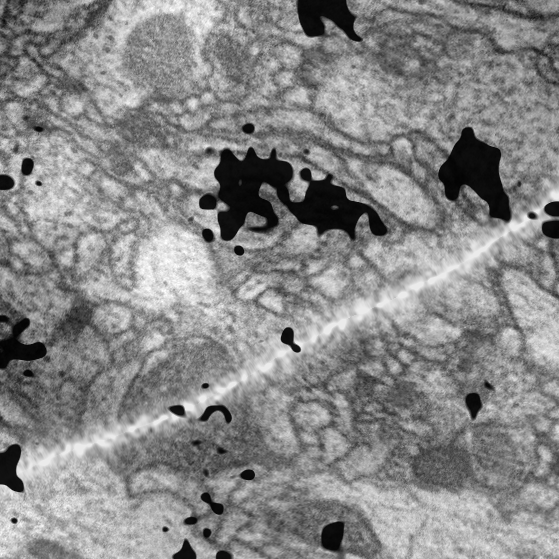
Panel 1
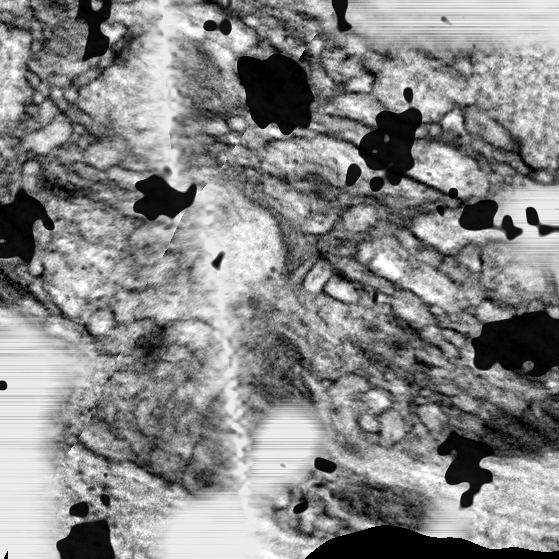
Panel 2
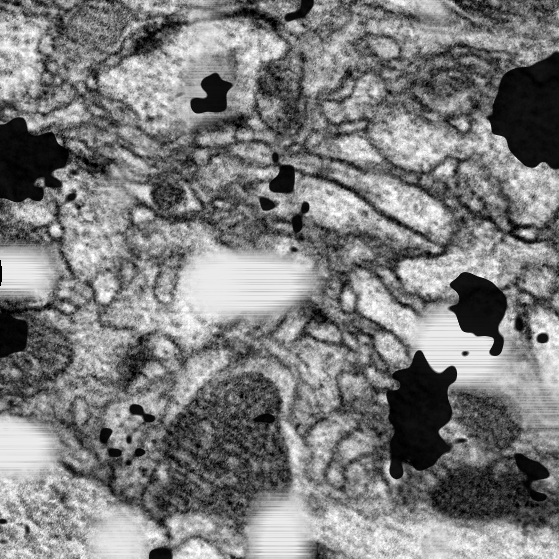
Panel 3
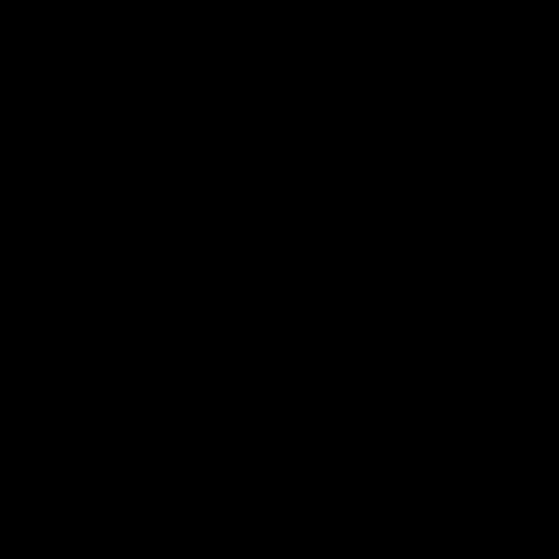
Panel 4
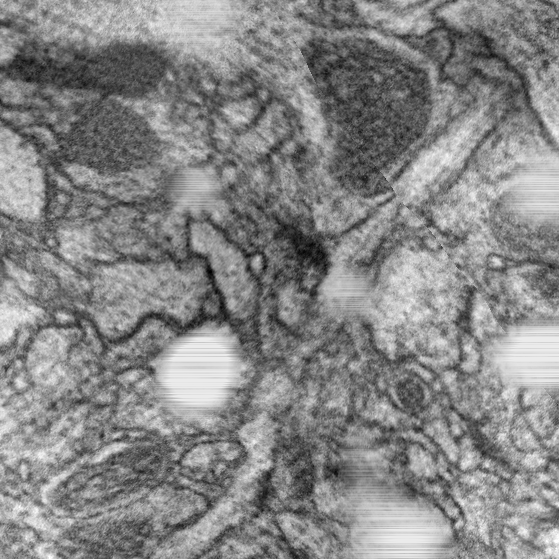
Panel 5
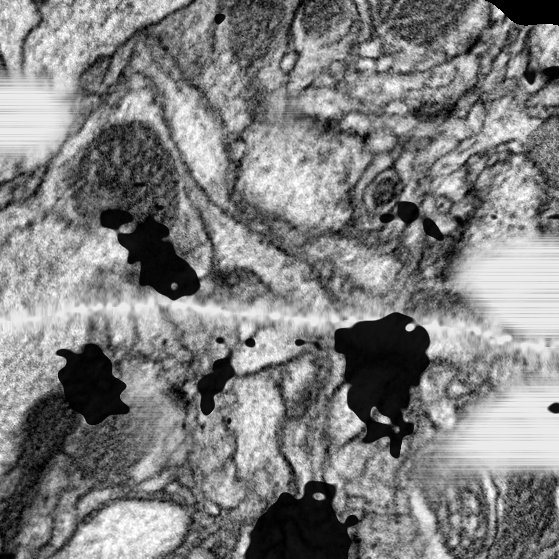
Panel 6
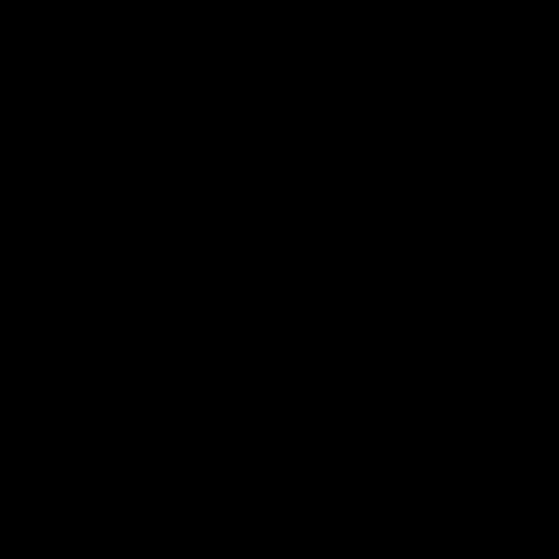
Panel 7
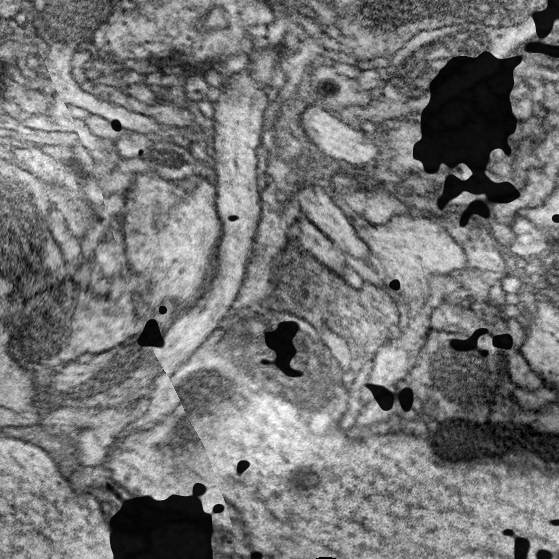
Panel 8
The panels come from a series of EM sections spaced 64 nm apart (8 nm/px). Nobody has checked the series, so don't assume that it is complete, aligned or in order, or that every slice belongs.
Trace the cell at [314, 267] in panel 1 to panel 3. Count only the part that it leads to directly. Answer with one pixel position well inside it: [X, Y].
[348, 299]

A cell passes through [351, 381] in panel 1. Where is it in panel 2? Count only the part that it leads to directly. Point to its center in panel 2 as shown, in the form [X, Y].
[405, 356]

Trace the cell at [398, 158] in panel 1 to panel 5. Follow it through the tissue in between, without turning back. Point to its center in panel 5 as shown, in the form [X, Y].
[122, 406]

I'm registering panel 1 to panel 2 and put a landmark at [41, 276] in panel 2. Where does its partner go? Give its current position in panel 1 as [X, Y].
[17, 193]

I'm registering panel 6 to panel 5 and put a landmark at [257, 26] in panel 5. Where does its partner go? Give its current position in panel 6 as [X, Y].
[18, 292]

